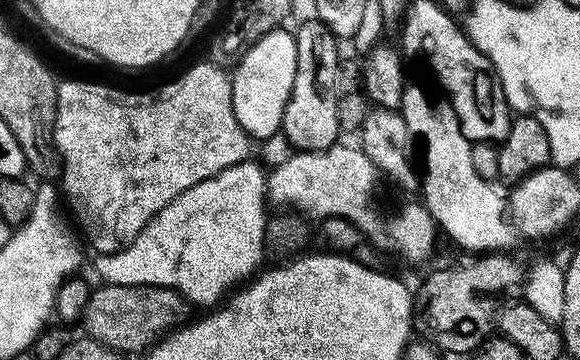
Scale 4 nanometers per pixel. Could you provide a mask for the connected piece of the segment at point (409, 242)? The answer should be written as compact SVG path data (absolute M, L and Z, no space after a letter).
M339 141L323 151L292 153L279 167L266 176L266 193L278 209L293 209L303 216L315 215L321 221L328 217L344 217L360 229L375 252L392 253L410 263L424 263L432 255L438 229L431 213L419 200L403 205L398 213L388 213L378 204L374 190L380 172L357 146L345 147Z

